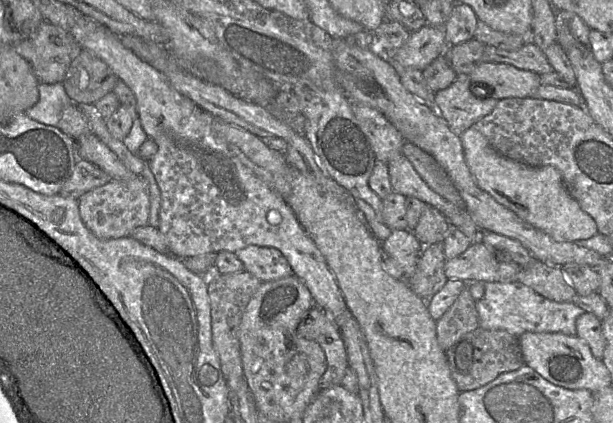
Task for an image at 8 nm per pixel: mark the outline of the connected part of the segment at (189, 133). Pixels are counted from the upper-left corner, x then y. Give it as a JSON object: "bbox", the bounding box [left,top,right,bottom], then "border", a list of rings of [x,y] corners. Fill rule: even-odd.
{"bbox":[80,20,349,327],"border":[[[89,20],[84,27],[84,37],[81,39],[80,47],[84,50],[92,52],[98,58],[103,60],[114,72],[114,74],[122,80],[134,93],[137,100],[137,114],[142,123],[143,129],[148,135],[149,139],[156,142],[158,150],[156,154],[150,159],[149,167],[154,174],[158,187],[161,191],[161,208],[159,213],[159,225],[158,230],[164,235],[171,255],[178,257],[179,259],[185,259],[191,256],[198,256],[206,253],[218,253],[220,251],[236,252],[239,249],[243,249],[250,245],[257,245],[262,247],[272,247],[278,249],[288,261],[291,266],[294,275],[297,276],[309,290],[313,299],[313,304],[324,309],[334,319],[339,327],[339,319],[346,310],[349,310],[345,304],[342,293],[336,283],[334,274],[329,269],[322,253],[300,224],[296,215],[291,207],[287,204],[285,199],[278,195],[272,188],[270,188],[265,182],[258,178],[249,168],[247,168],[234,154],[231,147],[226,140],[214,129],[214,118],[208,112],[200,108],[191,99],[184,96],[176,89],[174,89],[168,80],[163,76],[161,72],[156,70],[150,64],[146,63],[142,59],[136,56],[134,52],[125,47],[120,41],[119,37],[111,32],[106,26],[96,22],[95,20]]]}

